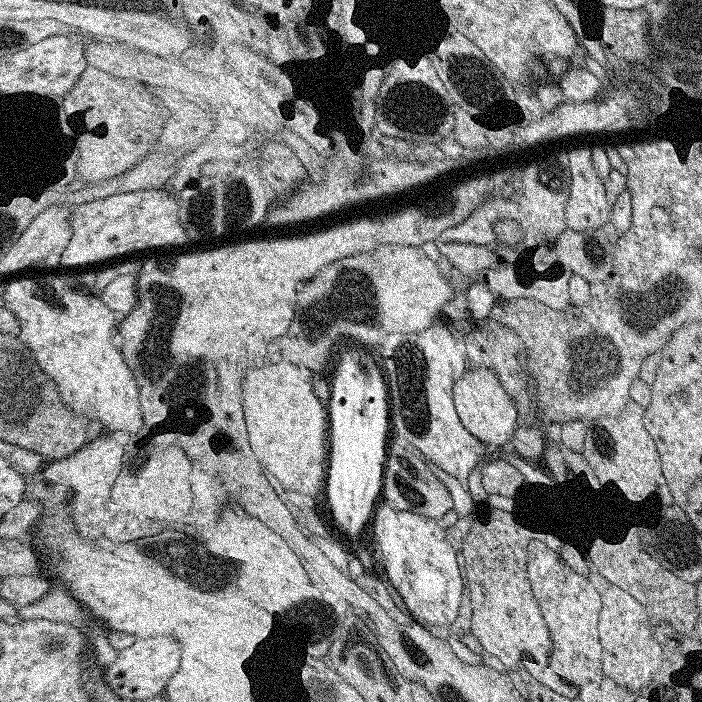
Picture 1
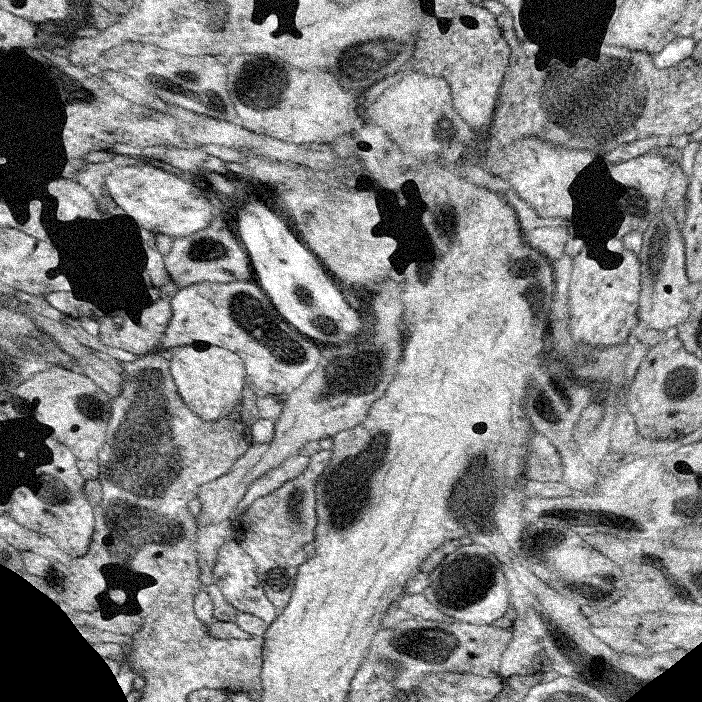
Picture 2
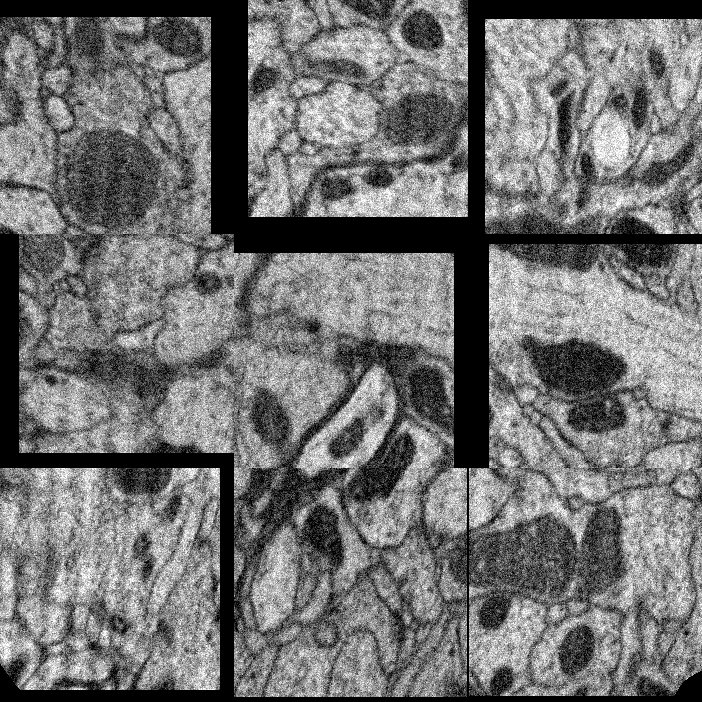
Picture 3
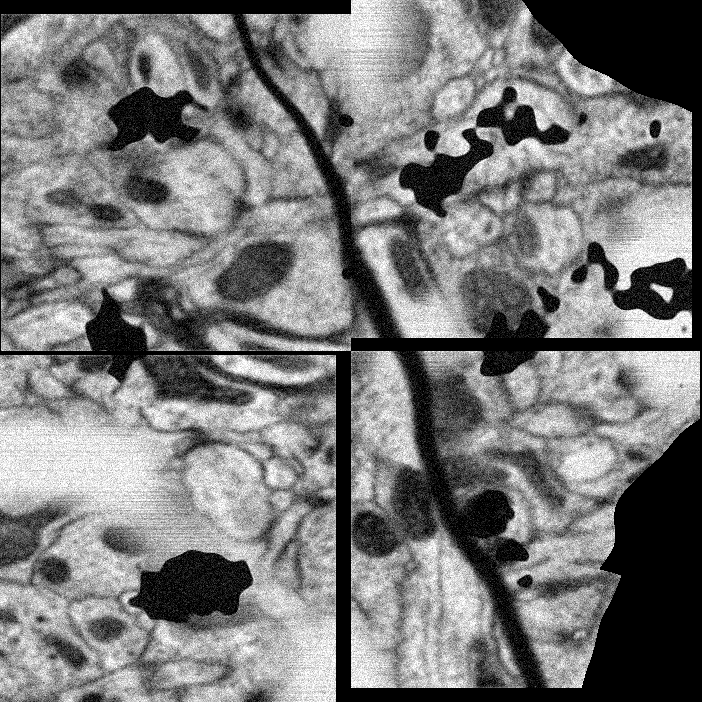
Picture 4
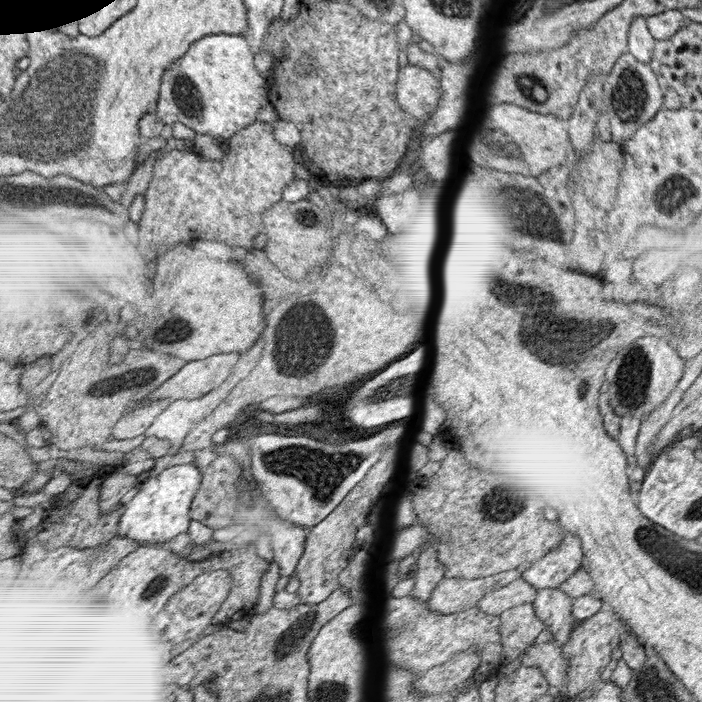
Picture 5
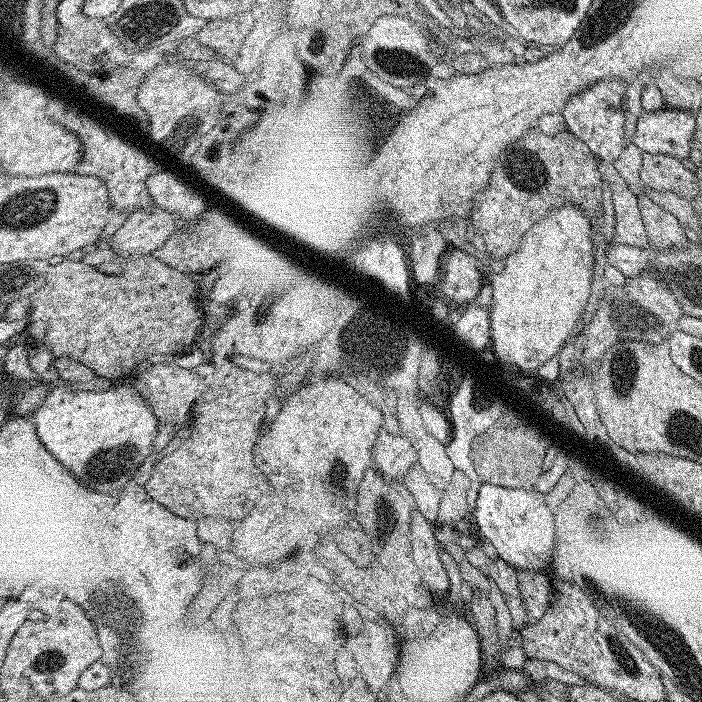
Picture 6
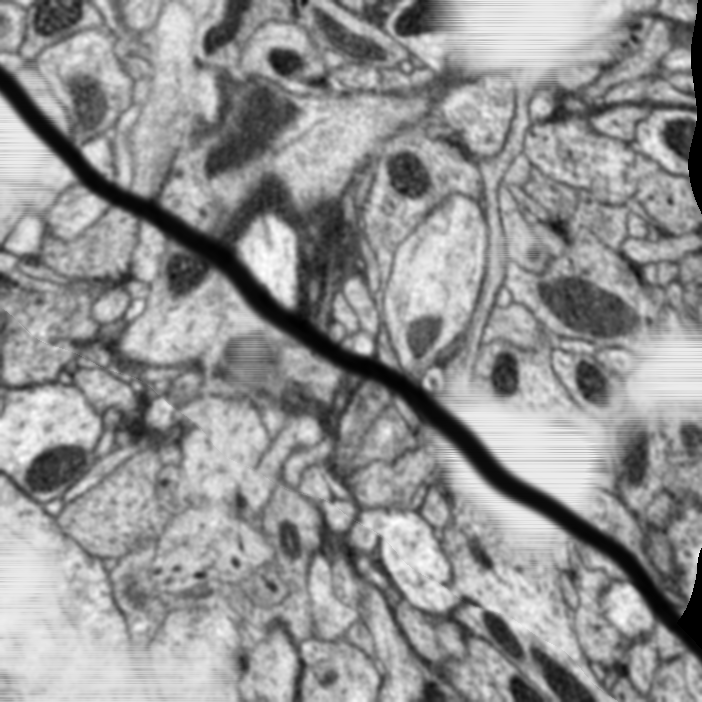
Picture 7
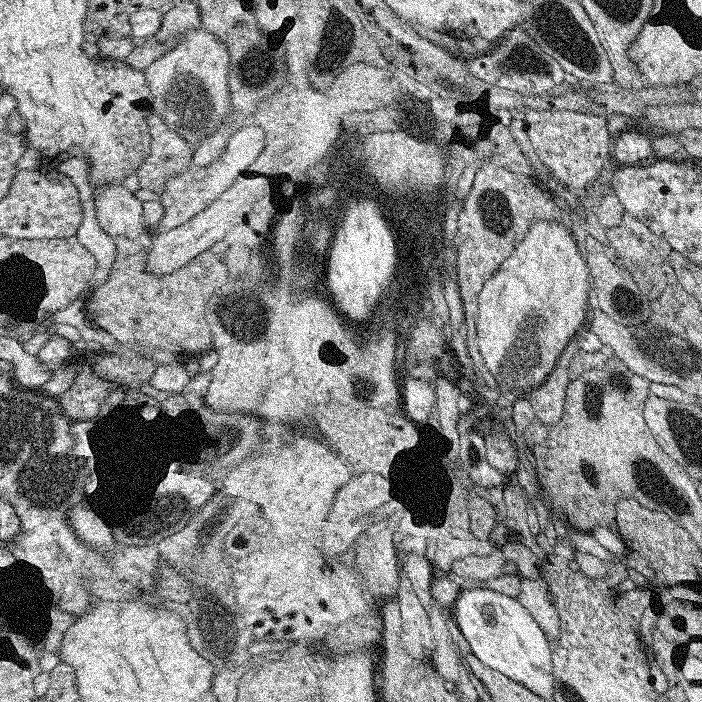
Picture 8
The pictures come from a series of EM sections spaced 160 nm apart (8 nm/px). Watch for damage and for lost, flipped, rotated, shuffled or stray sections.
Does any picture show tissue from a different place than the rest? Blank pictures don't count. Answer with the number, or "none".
none

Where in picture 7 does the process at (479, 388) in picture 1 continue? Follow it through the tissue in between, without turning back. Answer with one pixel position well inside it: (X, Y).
(440, 274)

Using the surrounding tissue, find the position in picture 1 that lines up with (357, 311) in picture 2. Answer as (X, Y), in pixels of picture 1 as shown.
(318, 342)

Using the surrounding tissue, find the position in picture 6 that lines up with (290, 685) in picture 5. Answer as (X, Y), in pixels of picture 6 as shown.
(674, 481)

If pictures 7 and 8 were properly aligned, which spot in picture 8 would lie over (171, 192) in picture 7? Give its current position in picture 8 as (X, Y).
(278, 220)

